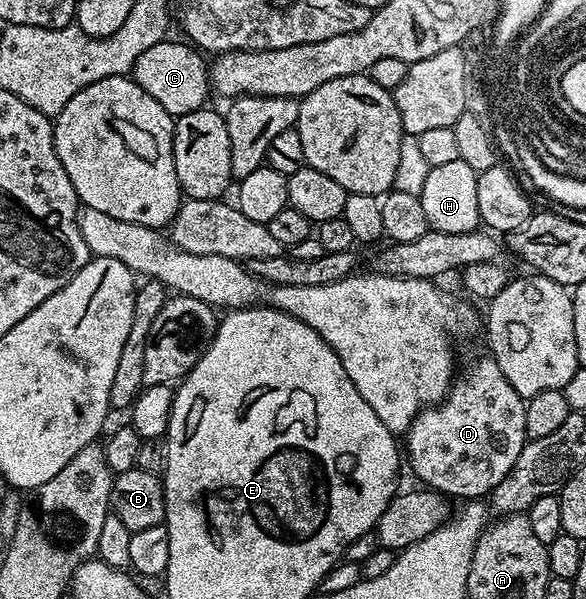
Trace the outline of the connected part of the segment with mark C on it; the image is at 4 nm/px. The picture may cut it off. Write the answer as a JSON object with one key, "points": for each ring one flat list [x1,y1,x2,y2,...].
{"points":[[163,39,151,46,151,50,143,50,143,54,135,58,131,78,136,84,143,86,143,90,147,90,147,94,151,94,151,98,155,98,155,102,163,106,163,110,176,118,206,107,208,100,205,99,211,96,211,89,206,57,196,47,188,43,180,44,173,39]]}

